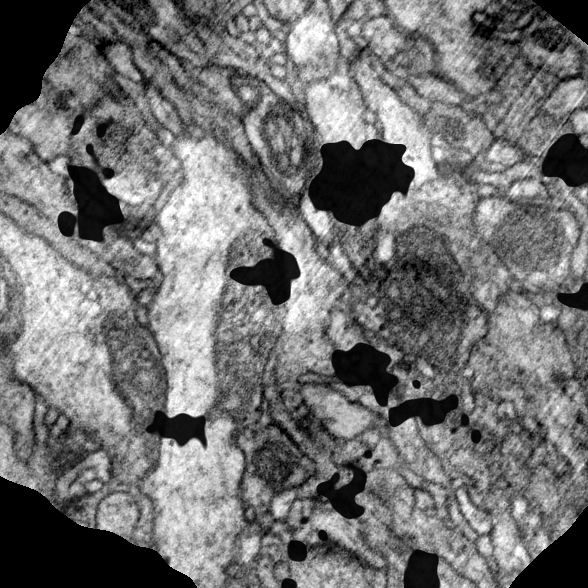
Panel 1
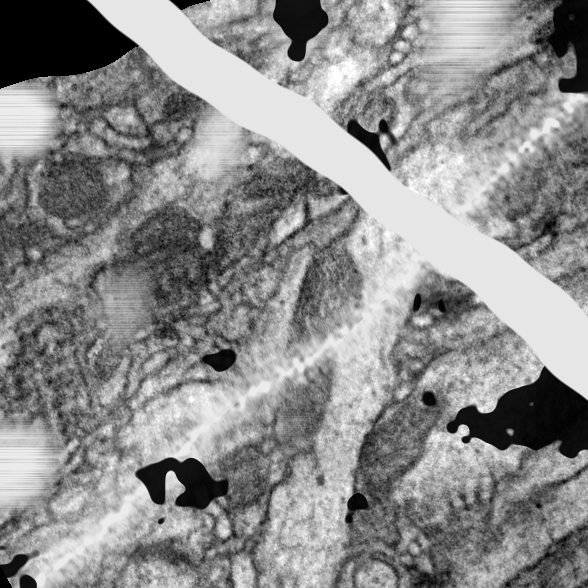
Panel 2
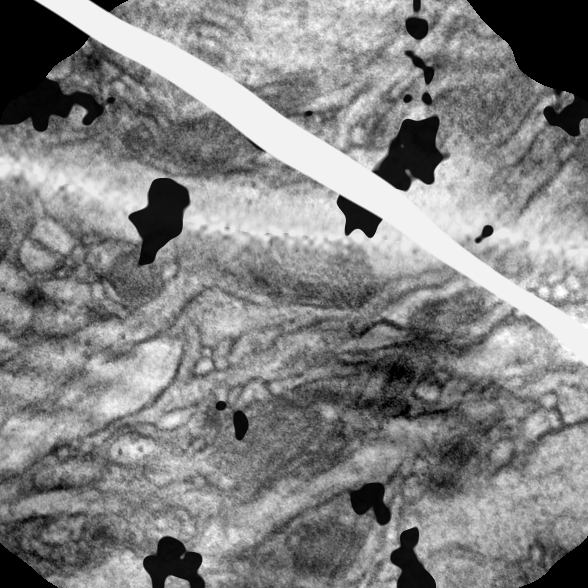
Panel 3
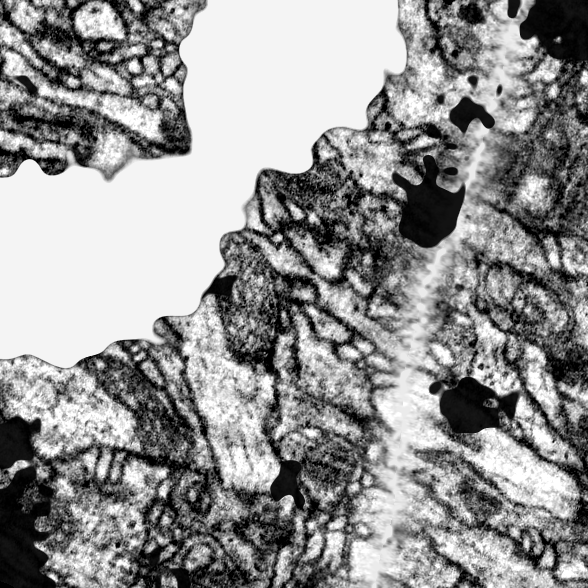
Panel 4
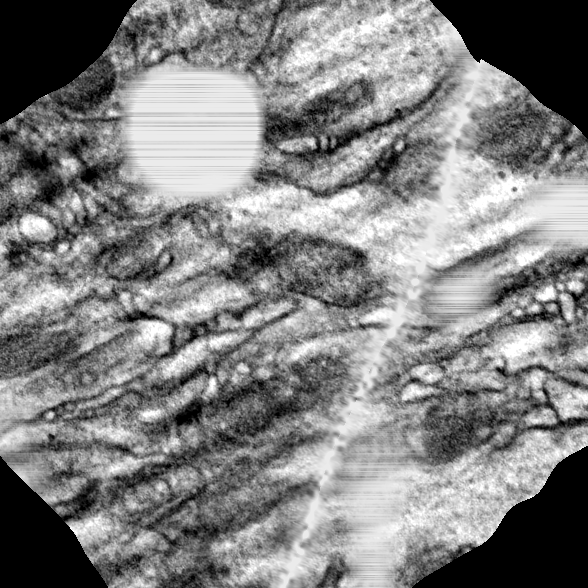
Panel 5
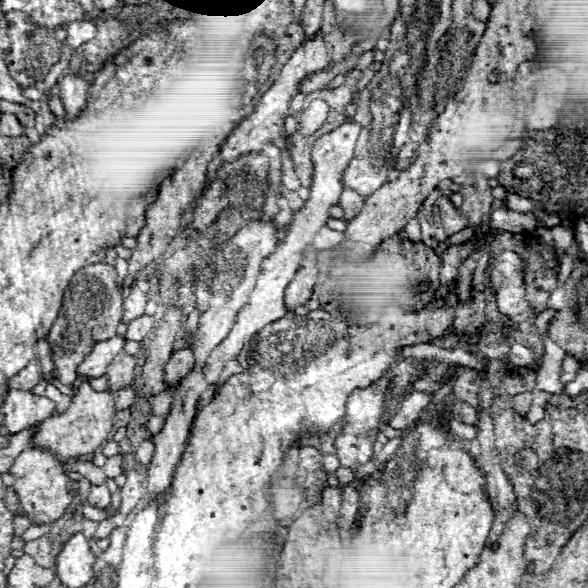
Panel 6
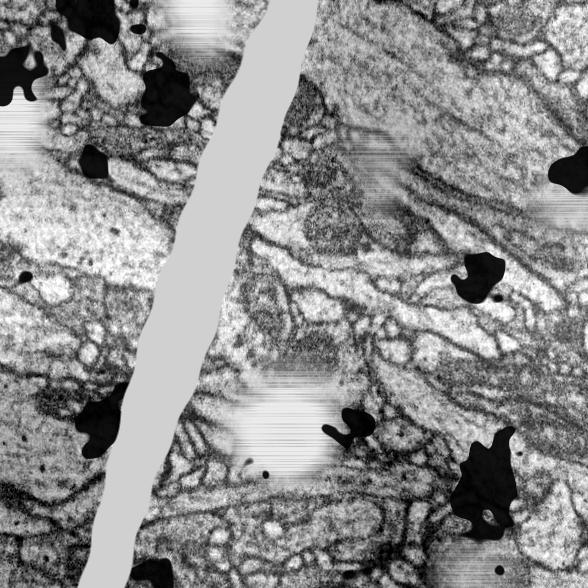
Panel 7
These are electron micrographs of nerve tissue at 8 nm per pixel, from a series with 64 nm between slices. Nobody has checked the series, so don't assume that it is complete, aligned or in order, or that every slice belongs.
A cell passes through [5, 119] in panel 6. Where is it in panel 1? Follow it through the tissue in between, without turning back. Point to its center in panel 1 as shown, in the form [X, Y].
[585, 124]

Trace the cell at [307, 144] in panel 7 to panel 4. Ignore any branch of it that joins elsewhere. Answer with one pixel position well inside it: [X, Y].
[326, 152]

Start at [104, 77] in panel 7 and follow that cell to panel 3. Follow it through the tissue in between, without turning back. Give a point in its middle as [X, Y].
[511, 350]

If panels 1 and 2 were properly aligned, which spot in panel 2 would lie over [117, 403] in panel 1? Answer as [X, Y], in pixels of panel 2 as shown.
[406, 477]

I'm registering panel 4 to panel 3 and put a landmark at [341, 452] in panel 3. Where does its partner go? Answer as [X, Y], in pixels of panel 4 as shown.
[398, 201]

